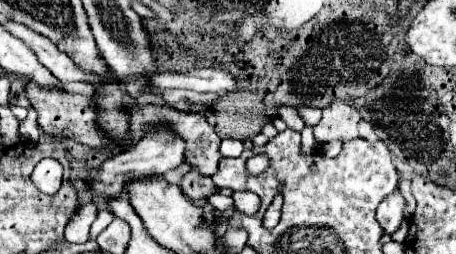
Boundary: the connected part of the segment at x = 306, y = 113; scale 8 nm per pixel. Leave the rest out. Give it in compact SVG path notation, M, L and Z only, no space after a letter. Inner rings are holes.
M297 108L297 114L305 120L305 124L311 124L311 126L319 124L319 120L321 120L322 116L322 112L319 108Z

